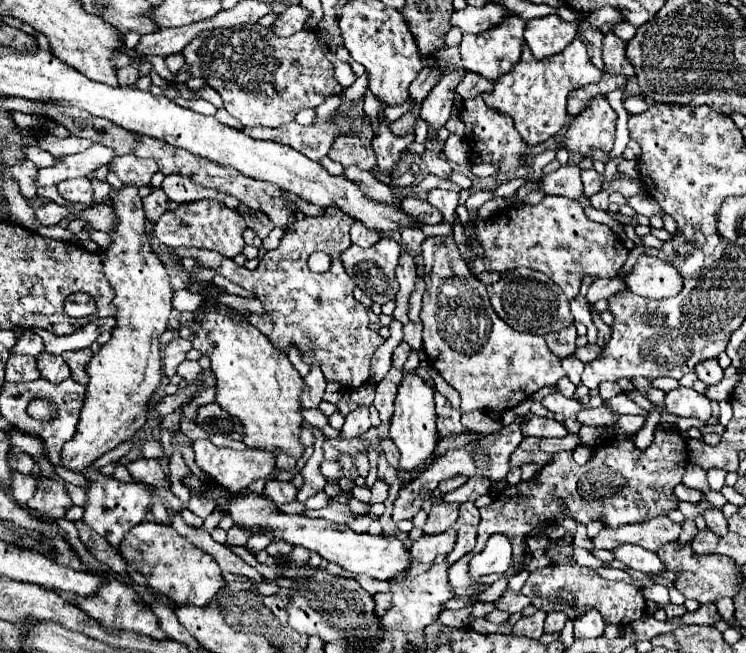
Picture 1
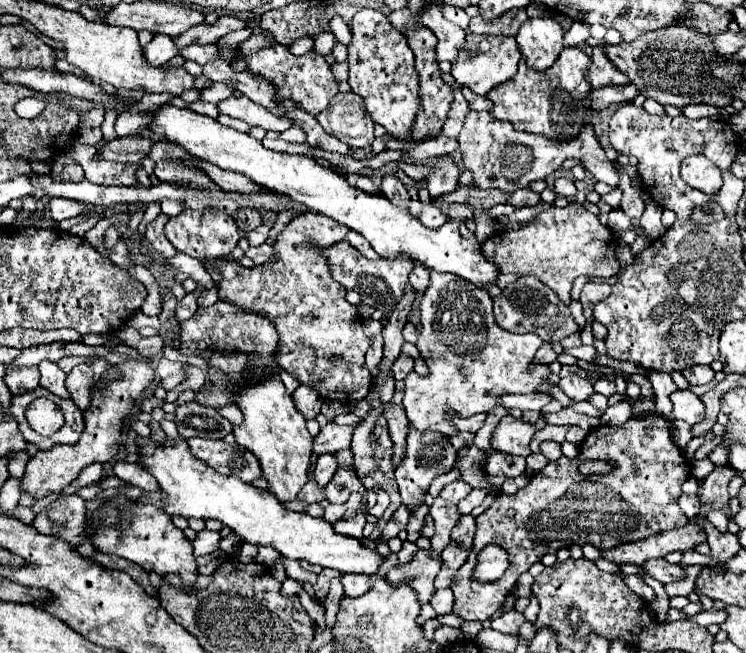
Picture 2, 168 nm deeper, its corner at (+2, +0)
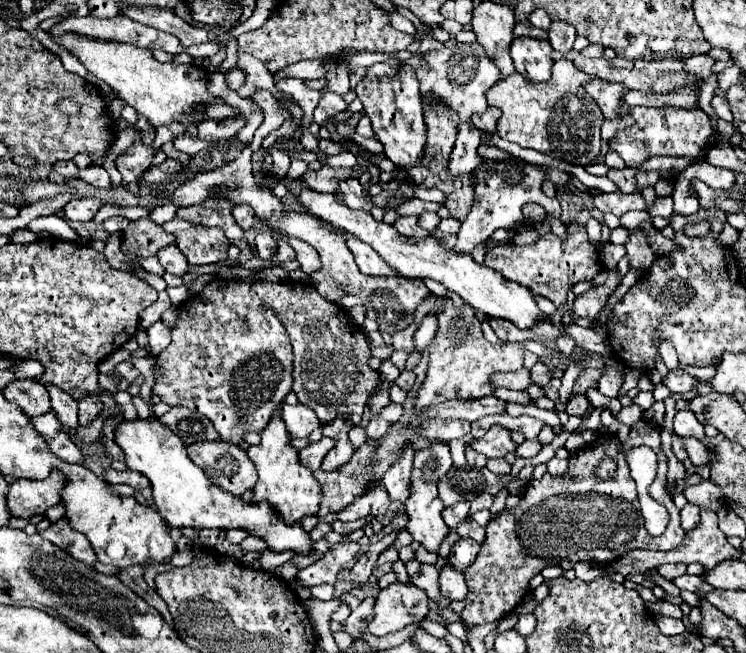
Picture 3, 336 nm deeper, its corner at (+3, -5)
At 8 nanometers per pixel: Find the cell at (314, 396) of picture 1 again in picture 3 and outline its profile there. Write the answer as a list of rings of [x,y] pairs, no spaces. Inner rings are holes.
[[[284,403],[280,409],[280,415],[284,417],[286,429],[288,429],[288,433],[292,433],[292,437],[308,437],[314,429],[320,427],[316,413],[302,403],[298,403],[298,405]]]

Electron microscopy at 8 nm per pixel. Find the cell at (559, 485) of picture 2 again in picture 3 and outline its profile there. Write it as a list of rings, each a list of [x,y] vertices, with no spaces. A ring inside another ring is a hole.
[[[640,421],[630,429],[624,441],[614,433],[594,439],[568,459],[566,475],[544,473],[542,479],[532,479],[520,499],[520,505],[492,515],[486,525],[486,539],[480,545],[480,553],[476,561],[464,571],[468,595],[464,599],[466,607],[462,609],[460,617],[470,627],[502,619],[526,595],[528,581],[534,575],[538,575],[548,565],[560,565],[564,559],[570,563],[610,563],[630,549],[670,551],[678,547],[682,539],[684,529],[680,525],[680,509],[674,505],[672,495],[668,493],[666,455],[660,447],[660,431],[654,425]],[[638,445],[648,445],[658,455],[658,475],[650,485],[650,497],[664,507],[670,507],[670,523],[660,537],[650,537],[644,529],[636,483],[630,477],[630,469],[624,459],[624,453]],[[604,457],[614,457],[618,471],[614,479],[600,483],[592,477],[592,473]],[[570,475],[576,475],[578,481],[572,481]]]

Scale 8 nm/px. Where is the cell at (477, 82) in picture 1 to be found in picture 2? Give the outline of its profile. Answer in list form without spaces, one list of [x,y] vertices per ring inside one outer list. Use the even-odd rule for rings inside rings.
[[[463,88],[461,92],[463,92],[465,100],[469,102],[471,110],[493,110],[493,102],[487,96],[475,96],[469,88]]]

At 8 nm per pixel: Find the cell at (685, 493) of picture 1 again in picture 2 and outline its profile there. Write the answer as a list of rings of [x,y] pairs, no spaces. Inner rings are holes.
[[[683,494],[683,496],[679,498],[679,506],[681,506],[683,514],[685,514],[689,520],[693,520],[693,518],[697,518],[697,516],[699,516],[701,504],[699,504],[699,498],[697,498],[695,494],[693,494],[693,496],[687,496],[687,494]]]

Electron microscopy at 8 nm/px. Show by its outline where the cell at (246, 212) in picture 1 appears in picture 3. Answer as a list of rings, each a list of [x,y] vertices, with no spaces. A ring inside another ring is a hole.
[[[240,205],[240,209],[234,209],[232,211],[236,223],[244,229],[244,231],[250,231],[252,225],[254,225],[254,213],[252,209],[248,209],[248,205]]]

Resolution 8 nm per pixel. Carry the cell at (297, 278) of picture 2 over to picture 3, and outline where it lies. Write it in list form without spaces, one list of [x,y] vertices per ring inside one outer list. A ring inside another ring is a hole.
[[[256,281],[252,293],[262,297],[286,327],[294,347],[292,389],[300,403],[314,409],[320,423],[328,423],[338,415],[362,415],[366,401],[378,387],[378,371],[372,371],[366,365],[370,343],[362,333],[362,327],[354,325],[340,305],[326,301],[308,283]]]

